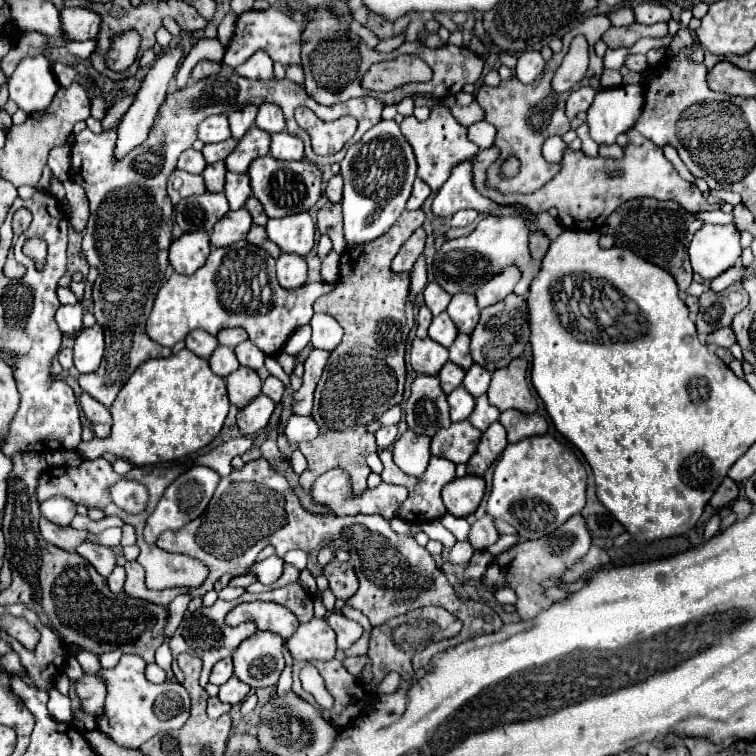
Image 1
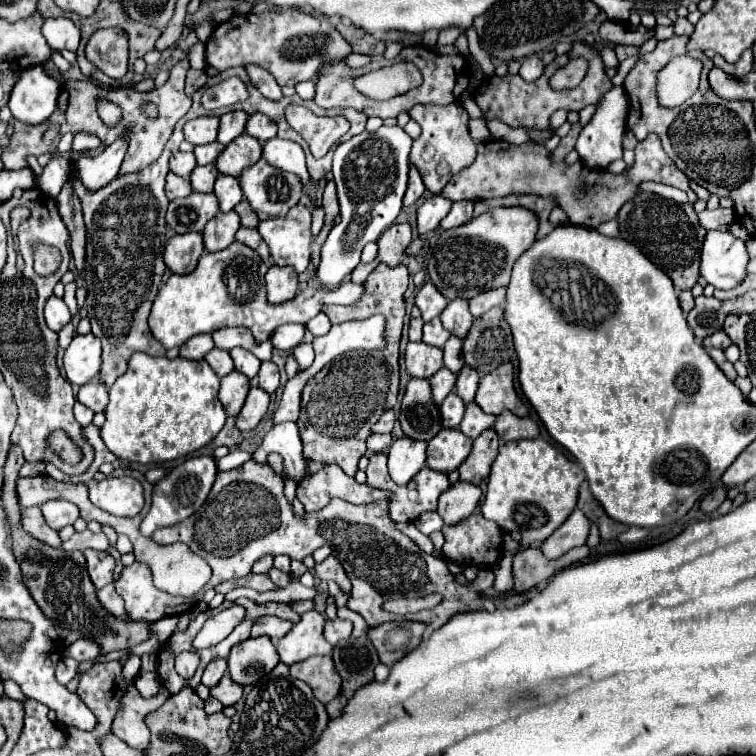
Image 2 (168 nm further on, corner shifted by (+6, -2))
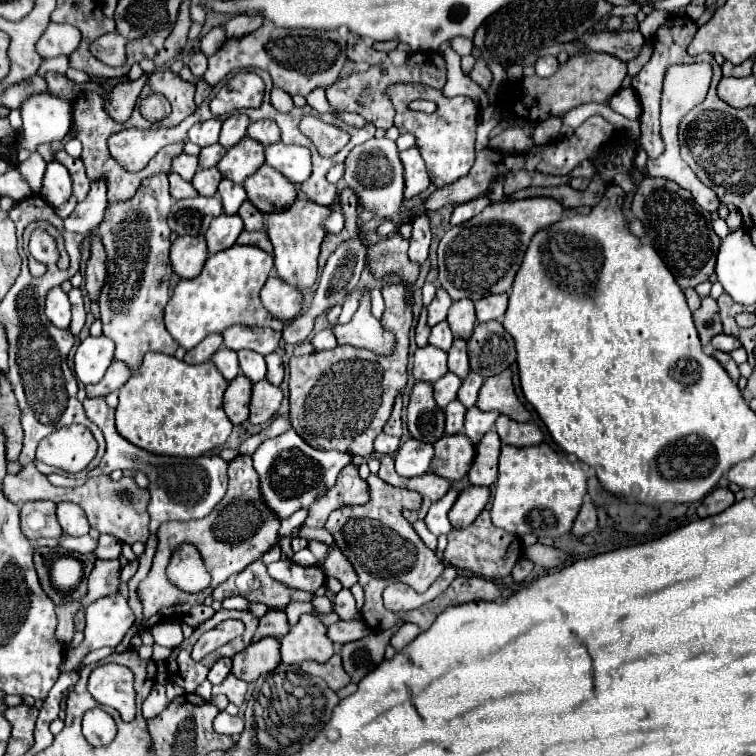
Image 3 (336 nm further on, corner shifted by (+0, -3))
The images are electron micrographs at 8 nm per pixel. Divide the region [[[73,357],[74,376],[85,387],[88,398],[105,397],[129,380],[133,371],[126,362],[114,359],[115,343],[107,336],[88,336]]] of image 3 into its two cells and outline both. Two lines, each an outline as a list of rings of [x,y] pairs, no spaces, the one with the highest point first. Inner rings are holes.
[[[88,336],[81,341],[73,357],[74,376],[81,386],[96,384],[114,360],[115,343],[107,336]]]
[[[114,359],[100,382],[89,384],[85,387],[87,397],[105,397],[108,396],[110,392],[119,391],[119,388],[129,380],[132,373],[133,371],[129,369],[126,362]]]

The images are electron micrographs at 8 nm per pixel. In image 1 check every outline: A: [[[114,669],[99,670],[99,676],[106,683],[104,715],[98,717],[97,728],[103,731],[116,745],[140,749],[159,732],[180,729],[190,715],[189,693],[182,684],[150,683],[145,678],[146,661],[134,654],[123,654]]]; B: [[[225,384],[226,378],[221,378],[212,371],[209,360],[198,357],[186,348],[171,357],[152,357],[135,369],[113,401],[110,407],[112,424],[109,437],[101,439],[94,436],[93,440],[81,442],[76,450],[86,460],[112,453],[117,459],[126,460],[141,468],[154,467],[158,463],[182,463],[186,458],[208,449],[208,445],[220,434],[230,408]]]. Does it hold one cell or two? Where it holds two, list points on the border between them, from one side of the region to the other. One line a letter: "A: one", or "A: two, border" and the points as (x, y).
A: one
B: one

